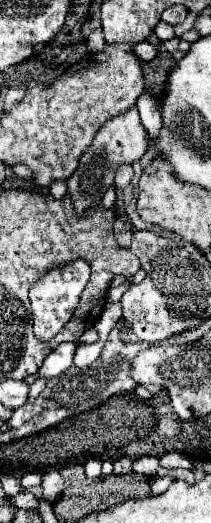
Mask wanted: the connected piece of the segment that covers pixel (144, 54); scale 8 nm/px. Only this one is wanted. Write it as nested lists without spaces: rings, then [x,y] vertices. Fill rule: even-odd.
[[[142,41],[142,43],[134,45],[134,49],[136,49],[136,53],[140,55],[140,59],[144,59],[144,61],[150,61],[150,59],[156,57],[156,49],[154,49],[148,41]]]

